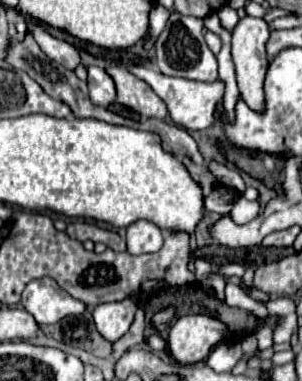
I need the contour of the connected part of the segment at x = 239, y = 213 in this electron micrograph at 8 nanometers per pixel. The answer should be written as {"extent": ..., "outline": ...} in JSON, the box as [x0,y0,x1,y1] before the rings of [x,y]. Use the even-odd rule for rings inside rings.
{"extent":[230,198,260,226],"outline":[[[240,198],[240,200],[236,202],[236,206],[234,206],[234,210],[230,212],[230,216],[232,216],[232,220],[234,220],[238,226],[242,226],[242,224],[248,224],[250,220],[254,220],[254,218],[258,216],[258,210],[260,210],[258,200],[256,200],[256,202],[248,202],[246,198]]]}

